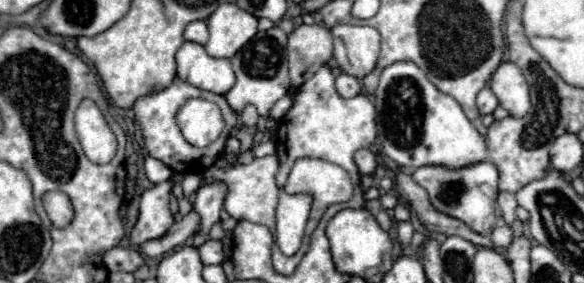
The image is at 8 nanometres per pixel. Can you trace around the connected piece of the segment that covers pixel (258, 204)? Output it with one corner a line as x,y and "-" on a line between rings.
265,156
265,158
255,158
249,164
243,166
233,166
233,168
209,168
203,174
203,180
209,182
225,182
227,192
225,192
225,202
223,208
227,210
229,216
265,224
275,232
275,208
277,208
277,198
279,198
279,188
275,184
275,172
279,168
277,156

